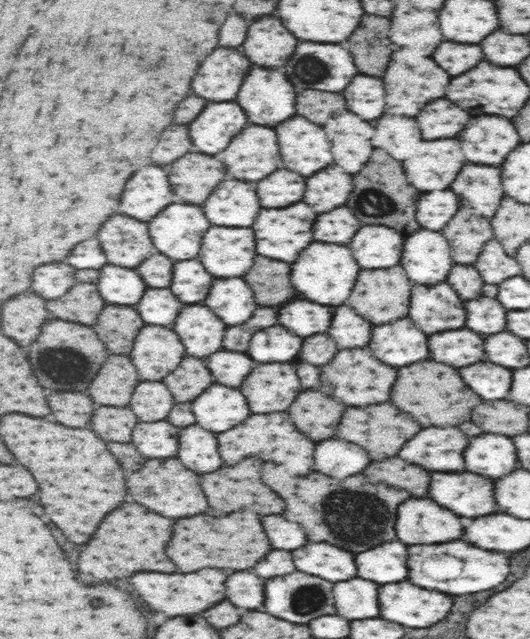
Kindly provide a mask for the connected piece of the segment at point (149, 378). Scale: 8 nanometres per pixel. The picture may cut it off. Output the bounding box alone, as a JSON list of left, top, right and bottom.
[128,324,186,382]

